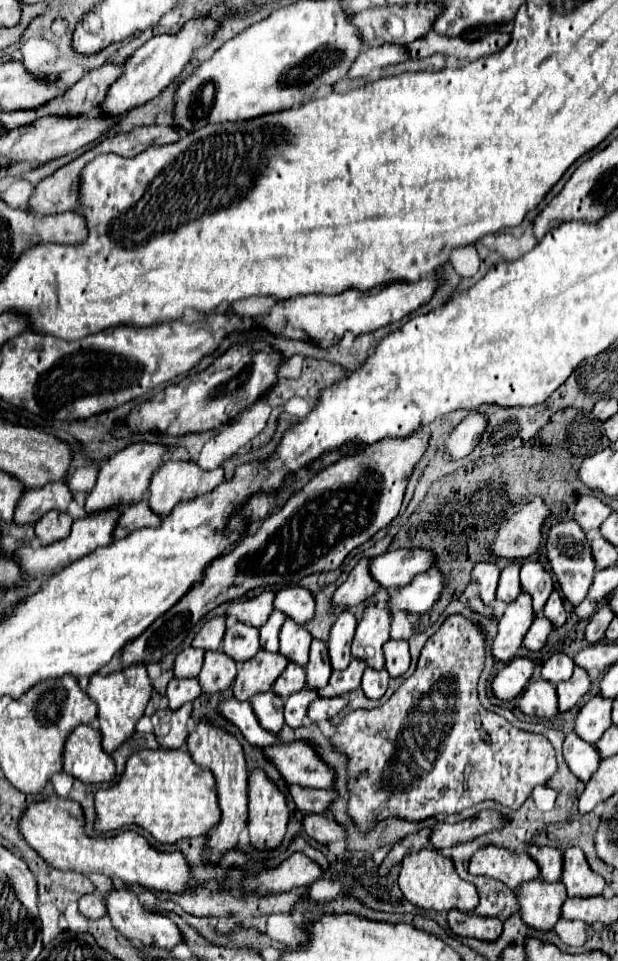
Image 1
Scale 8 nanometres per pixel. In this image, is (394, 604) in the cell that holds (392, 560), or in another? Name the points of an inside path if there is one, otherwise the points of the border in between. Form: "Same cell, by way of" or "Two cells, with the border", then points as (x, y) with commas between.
Two cells, with the border (392, 592), (395, 591), (395, 589), (408, 585), (417, 575), (420, 575), (421, 573), (428, 571), (432, 566), (435, 565)

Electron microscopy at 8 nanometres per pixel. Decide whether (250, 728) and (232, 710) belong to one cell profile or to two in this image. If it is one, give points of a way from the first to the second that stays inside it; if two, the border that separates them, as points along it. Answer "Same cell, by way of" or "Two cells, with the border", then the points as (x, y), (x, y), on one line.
Same cell, by way of (253, 726)

